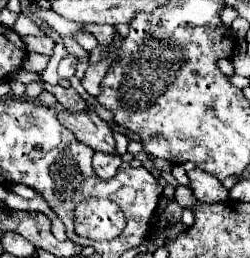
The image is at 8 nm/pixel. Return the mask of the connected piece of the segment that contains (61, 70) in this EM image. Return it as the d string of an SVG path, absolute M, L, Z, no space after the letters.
M74 56L62 58L60 66L58 66L58 76L60 78L72 78L74 76L74 68L76 68L76 58Z

